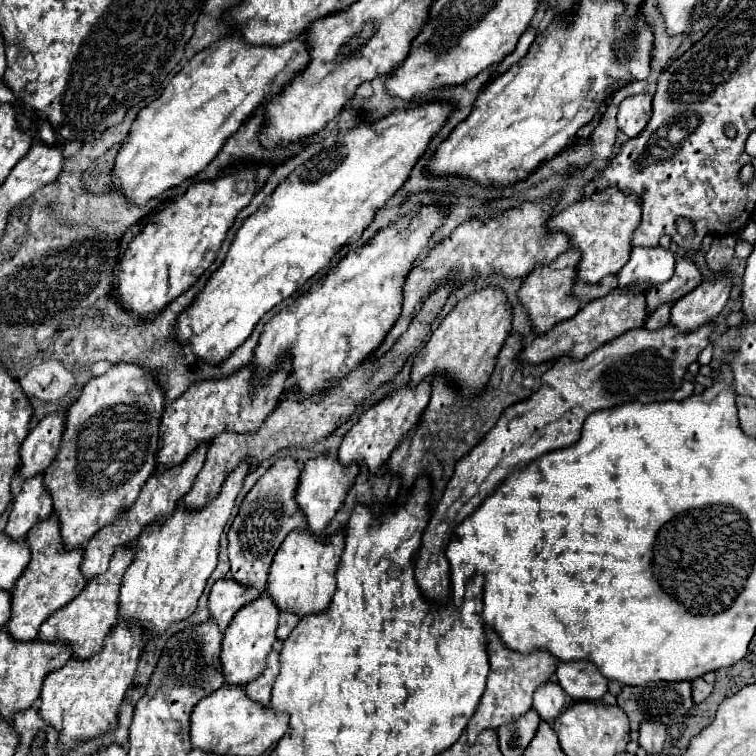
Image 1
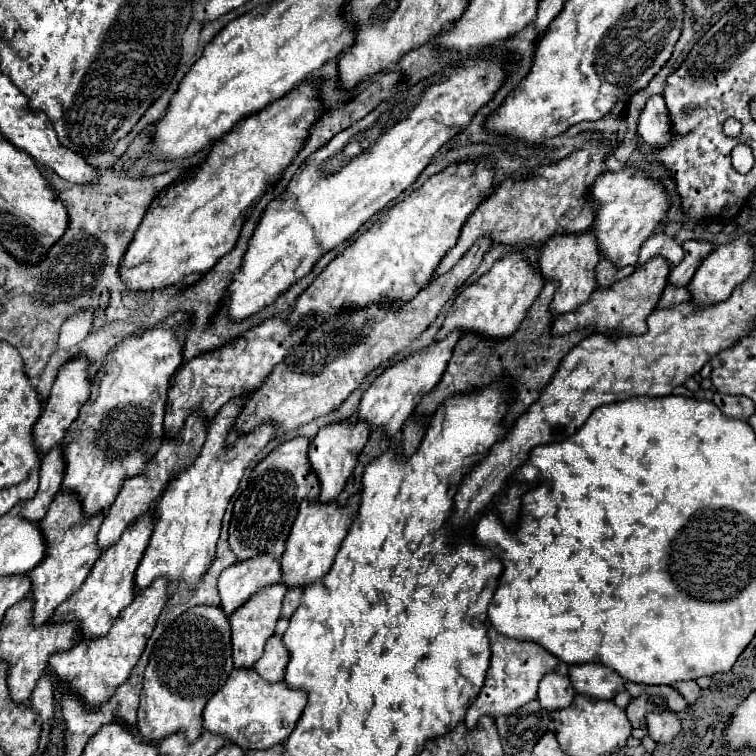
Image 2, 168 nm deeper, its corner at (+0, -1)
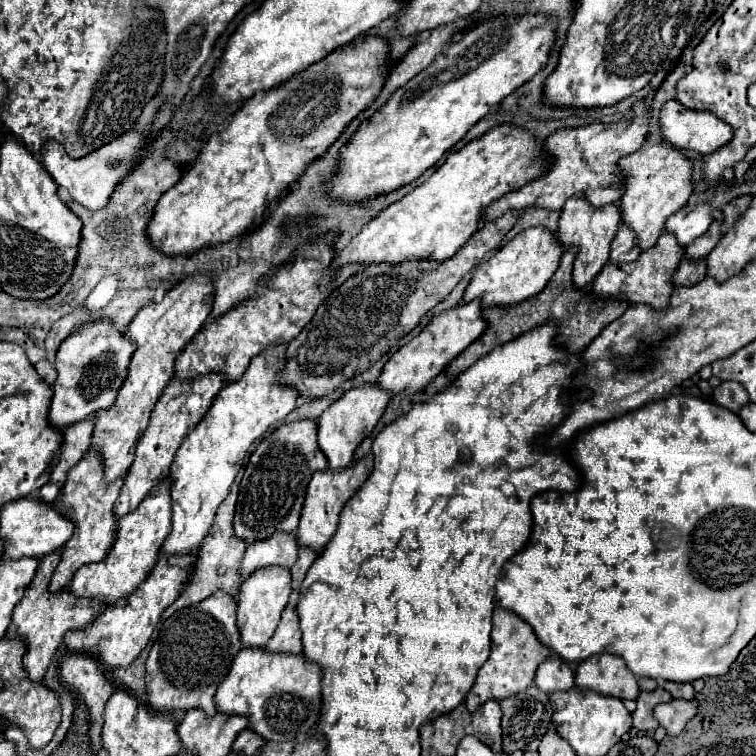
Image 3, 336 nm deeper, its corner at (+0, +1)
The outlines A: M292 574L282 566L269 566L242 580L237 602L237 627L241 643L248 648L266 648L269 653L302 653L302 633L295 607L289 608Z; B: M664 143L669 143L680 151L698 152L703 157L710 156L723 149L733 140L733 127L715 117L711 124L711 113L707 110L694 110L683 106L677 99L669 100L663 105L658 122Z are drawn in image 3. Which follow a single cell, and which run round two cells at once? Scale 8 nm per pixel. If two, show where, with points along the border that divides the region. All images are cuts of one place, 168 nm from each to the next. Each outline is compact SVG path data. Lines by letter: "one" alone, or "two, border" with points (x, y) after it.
A: two, border (286, 606), (282, 610), (277, 626), (266, 642), (265, 647)
B: one

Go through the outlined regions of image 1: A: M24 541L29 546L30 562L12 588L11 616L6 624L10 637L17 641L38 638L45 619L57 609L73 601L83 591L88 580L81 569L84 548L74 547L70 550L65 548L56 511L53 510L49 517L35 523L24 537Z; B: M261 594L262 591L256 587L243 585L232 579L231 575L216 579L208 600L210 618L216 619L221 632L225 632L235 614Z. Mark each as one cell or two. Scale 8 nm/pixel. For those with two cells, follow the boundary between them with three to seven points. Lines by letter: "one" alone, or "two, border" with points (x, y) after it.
A: one
B: one

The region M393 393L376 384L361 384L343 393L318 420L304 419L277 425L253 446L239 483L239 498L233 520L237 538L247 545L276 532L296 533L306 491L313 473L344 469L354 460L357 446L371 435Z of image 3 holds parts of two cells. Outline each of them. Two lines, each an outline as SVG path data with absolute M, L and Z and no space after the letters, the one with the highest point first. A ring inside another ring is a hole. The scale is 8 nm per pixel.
M361 384L351 388L343 393L333 404L324 410L317 421L318 446L325 454L329 463L328 469L344 469L354 460L354 453L357 446L361 444L366 436L371 435L387 405L394 398L393 393L380 388L376 384Z
M312 419L282 423L253 446L239 483L239 502L233 520L237 538L247 545L276 532L296 533L310 478L329 467L318 446L317 427L317 421Z

